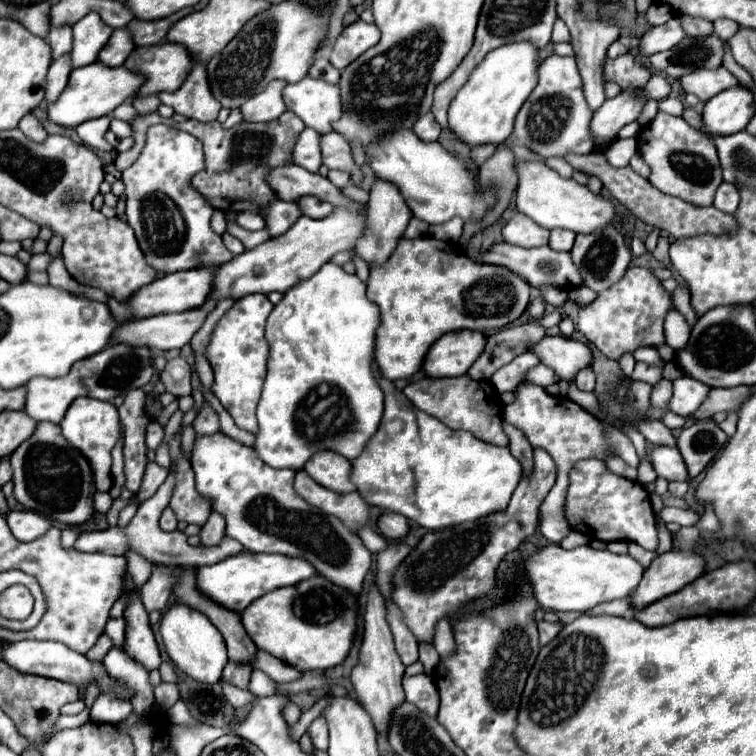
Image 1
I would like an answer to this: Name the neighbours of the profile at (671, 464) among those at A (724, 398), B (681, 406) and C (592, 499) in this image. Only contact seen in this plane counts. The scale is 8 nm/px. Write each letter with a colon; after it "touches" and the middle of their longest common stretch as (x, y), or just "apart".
A: apart
B: apart
C: apart

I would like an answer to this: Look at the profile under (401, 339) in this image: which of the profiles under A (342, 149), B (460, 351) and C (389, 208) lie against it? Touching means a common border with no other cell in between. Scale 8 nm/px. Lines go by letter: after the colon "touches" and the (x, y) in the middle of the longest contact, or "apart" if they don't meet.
A: apart
B: touches (447, 333)
C: touches (390, 254)

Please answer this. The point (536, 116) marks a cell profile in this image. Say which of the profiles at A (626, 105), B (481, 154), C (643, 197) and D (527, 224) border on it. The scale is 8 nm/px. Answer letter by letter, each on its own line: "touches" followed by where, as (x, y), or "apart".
A: touches (590, 133)
B: apart
C: touches (577, 154)
D: apart

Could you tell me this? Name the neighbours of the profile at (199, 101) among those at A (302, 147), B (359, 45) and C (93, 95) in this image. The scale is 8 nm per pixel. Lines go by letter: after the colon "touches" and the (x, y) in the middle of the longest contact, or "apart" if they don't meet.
A: apart
B: apart
C: apart

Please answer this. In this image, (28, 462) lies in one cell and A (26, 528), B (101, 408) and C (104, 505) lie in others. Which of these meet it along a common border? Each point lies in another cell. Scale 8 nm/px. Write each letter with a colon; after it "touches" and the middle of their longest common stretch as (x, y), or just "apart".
A: touches (40, 513)
B: touches (82, 453)
C: touches (93, 502)

